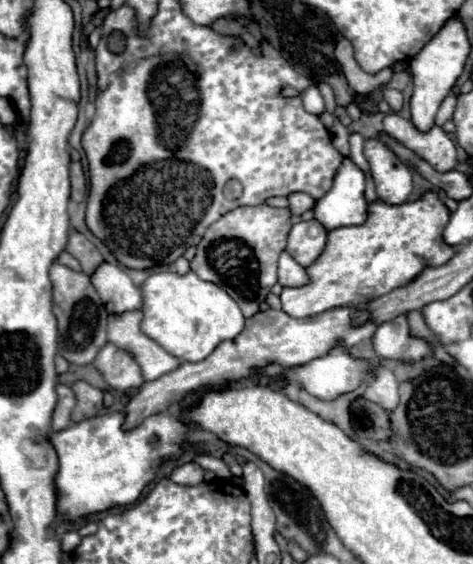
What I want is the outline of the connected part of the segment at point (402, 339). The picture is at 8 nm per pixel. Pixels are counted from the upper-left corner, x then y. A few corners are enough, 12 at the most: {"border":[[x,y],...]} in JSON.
{"border":[[406,315],[380,325],[372,337],[388,359],[420,361],[430,353],[412,337]]}

